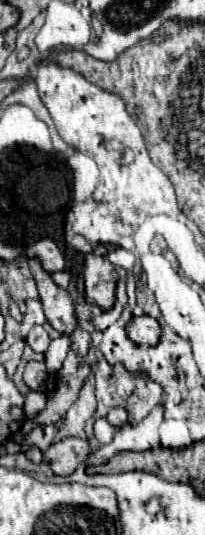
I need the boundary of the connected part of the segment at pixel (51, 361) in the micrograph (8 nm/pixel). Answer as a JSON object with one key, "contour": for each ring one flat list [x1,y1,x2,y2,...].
{"contour":[[60,334,56,340,52,340,48,352,46,352,46,368,48,374,54,374,62,368,62,362,66,360,66,354,70,350,70,336,68,334]]}

